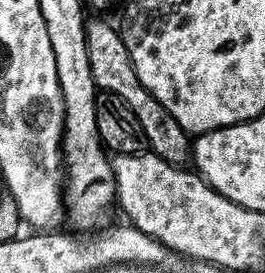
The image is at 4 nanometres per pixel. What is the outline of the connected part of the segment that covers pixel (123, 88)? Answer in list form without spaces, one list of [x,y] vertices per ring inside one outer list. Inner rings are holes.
[[[92,18],[85,22],[84,28],[86,29],[86,53],[90,56],[90,73],[94,73],[97,88],[122,97],[122,101],[130,105],[134,117],[138,117],[138,122],[146,132],[149,152],[168,163],[187,164],[192,154],[189,132],[184,131],[182,125],[178,125],[178,121],[174,121],[174,117],[170,117],[170,113],[166,113],[162,104],[148,92],[146,85],[138,81],[138,73],[134,73],[130,53],[122,41],[119,30],[113,24],[111,27],[104,19]]]

